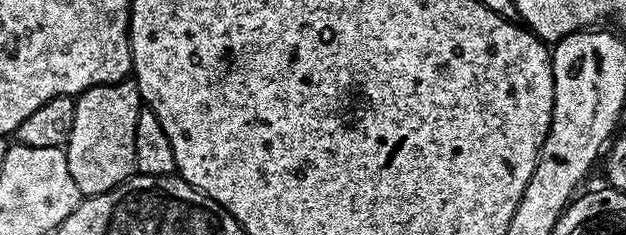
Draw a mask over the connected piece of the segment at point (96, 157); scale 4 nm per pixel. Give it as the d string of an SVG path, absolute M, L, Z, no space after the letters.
M131 79L119 84L103 84L80 93L76 103L72 133L66 145L70 175L81 197L114 190L136 172L134 126L142 107L140 91Z

